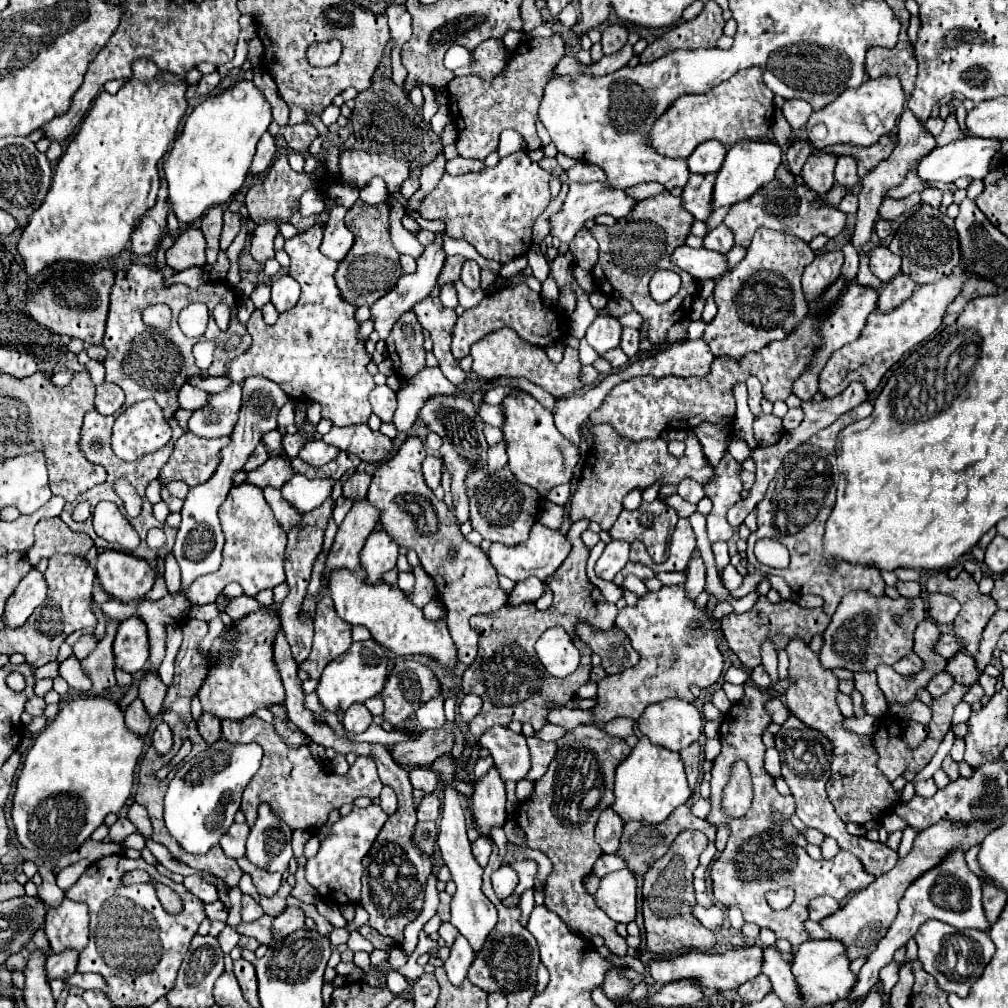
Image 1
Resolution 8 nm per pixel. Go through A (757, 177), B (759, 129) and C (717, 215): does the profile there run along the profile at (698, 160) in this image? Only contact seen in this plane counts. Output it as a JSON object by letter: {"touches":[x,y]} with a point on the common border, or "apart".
{"A":{"touches":[723,161]},"B":{"touches":[704,142]},"C":"apart"}

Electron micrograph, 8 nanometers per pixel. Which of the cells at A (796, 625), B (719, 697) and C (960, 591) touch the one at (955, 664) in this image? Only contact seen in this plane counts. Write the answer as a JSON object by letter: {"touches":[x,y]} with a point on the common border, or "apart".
{"A":"apart","B":"apart","C":{"touches":[968,653]}}

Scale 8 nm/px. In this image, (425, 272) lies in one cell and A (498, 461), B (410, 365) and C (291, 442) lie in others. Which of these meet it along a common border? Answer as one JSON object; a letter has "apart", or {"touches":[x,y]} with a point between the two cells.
{"A":"apart","B":{"touches":[397,320]},"C":"apart"}

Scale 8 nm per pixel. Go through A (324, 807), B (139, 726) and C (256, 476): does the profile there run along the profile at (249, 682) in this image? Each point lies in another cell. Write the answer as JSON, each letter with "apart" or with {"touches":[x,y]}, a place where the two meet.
{"A":{"touches":[237,720]},"B":"apart","C":"apart"}

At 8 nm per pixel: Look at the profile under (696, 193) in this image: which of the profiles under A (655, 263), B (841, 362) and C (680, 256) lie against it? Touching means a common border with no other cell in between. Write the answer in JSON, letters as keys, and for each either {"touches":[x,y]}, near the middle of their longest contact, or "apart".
{"A":{"touches":[685,209]},"B":"apart","C":"apart"}

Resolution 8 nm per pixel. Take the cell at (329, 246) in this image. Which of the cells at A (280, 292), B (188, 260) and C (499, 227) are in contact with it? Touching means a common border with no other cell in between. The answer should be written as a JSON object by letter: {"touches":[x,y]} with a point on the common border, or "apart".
{"A":"apart","B":"apart","C":"apart"}

